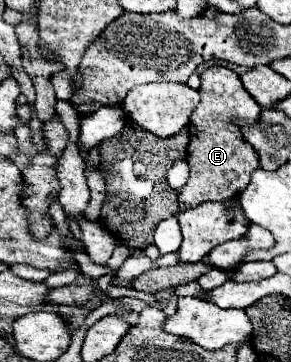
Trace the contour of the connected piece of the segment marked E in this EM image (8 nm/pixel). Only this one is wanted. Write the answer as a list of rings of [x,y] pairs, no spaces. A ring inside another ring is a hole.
[[[212,66],[212,68],[206,68],[202,74],[200,74],[200,104],[194,108],[192,112],[192,118],[190,118],[190,144],[188,144],[188,164],[190,164],[190,178],[186,182],[186,186],[178,192],[178,206],[180,206],[180,212],[188,210],[188,208],[194,208],[202,202],[226,202],[226,200],[232,200],[236,198],[250,182],[250,174],[260,168],[260,162],[258,162],[258,154],[256,150],[252,150],[244,140],[242,140],[242,132],[236,124],[232,124],[230,120],[232,118],[240,118],[244,122],[258,122],[260,118],[260,112],[262,108],[258,106],[258,102],[254,102],[254,98],[246,92],[246,88],[242,86],[240,78],[236,72],[232,72],[230,68],[224,68],[224,66]]]

